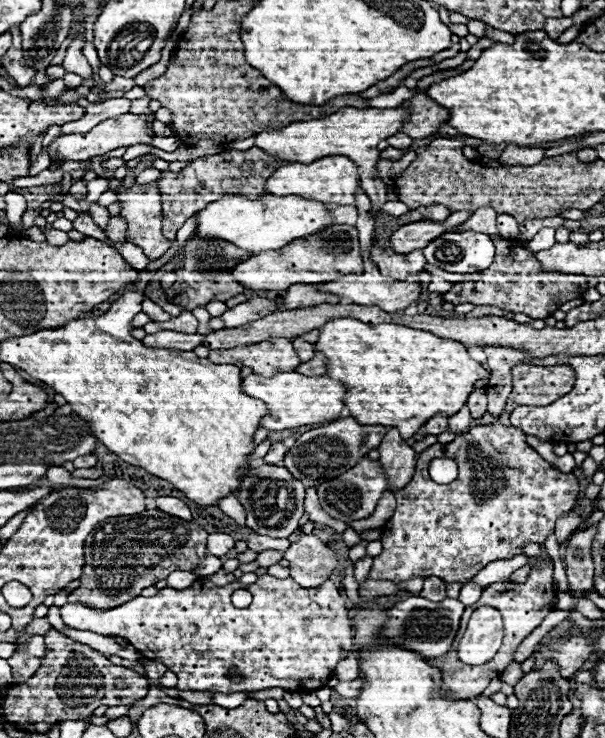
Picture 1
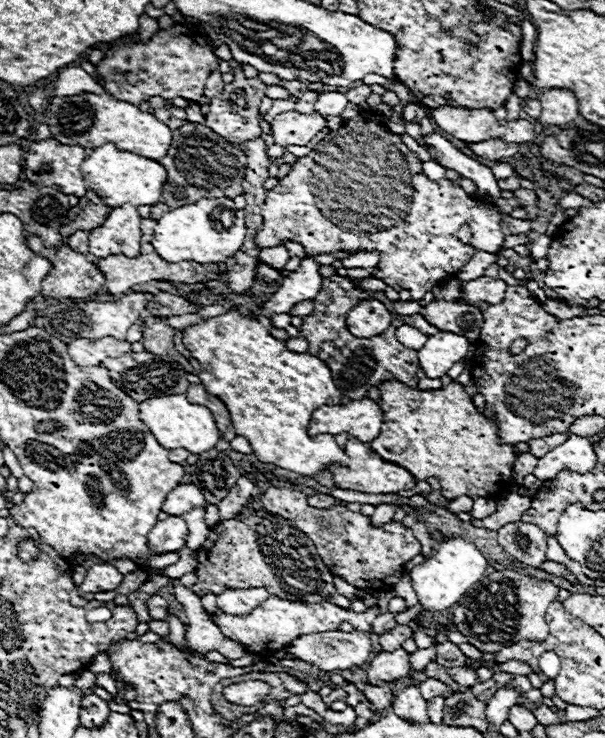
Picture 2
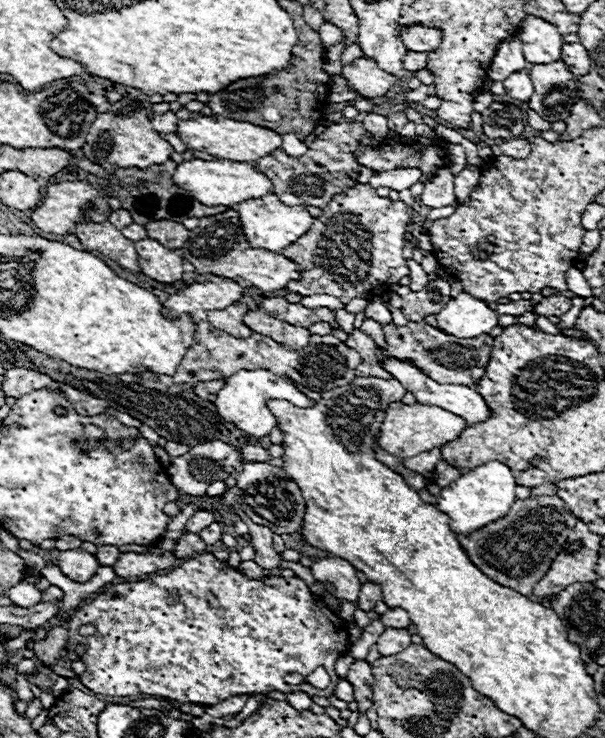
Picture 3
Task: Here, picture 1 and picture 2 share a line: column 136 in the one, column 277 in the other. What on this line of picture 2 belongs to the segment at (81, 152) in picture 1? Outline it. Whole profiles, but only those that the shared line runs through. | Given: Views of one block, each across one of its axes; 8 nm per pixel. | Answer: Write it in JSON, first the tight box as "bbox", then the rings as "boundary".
{"bbox":[272,112,326,146],"boundary":[[[284,112],[272,122],[272,136],[278,146],[306,146],[322,128],[326,128],[326,118],[312,112]]]}

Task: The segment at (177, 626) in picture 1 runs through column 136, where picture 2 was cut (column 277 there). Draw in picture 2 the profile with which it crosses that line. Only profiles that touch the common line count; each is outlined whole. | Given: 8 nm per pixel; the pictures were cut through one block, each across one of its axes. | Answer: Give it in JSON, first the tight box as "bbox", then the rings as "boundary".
{"bbox":[210,596,382,656],"boundary":[[[270,596],[268,600],[264,600],[260,606],[256,606],[246,616],[224,614],[218,608],[216,614],[210,614],[210,620],[216,622],[216,626],[224,634],[224,638],[242,644],[246,652],[254,652],[258,656],[270,656],[276,650],[282,650],[282,648],[290,646],[290,642],[296,640],[296,638],[300,638],[300,636],[318,634],[318,632],[324,632],[324,630],[326,632],[338,630],[342,622],[352,624],[360,632],[370,632],[372,622],[376,620],[378,614],[382,614],[380,606],[366,608],[366,612],[354,612],[354,610],[346,610],[346,608],[340,608],[340,606],[330,604],[330,602],[308,604],[308,602],[292,602],[292,600],[282,600],[278,596]]]}

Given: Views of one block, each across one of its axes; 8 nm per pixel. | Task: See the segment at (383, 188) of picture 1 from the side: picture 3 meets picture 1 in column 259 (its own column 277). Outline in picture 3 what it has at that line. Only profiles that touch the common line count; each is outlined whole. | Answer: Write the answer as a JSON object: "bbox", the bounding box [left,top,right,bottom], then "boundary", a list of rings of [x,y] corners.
{"bbox":[176,116,282,162],"boundary":[[[198,116],[190,120],[178,120],[176,136],[192,150],[208,152],[214,154],[216,158],[224,160],[238,160],[238,162],[256,162],[264,154],[270,154],[272,150],[280,148],[282,136],[266,130],[262,126],[254,126],[250,122],[238,122],[232,118],[222,118],[222,116]]]}

